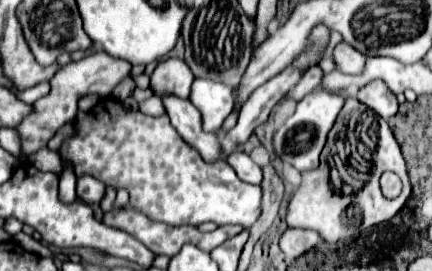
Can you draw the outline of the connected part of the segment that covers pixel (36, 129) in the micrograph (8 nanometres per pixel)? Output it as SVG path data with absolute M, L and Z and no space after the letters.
M96 52L92 56L86 56L86 58L78 60L78 62L70 62L66 66L60 66L58 72L54 74L54 78L50 80L48 96L34 102L34 112L18 128L18 132L22 134L22 150L24 150L24 154L28 156L30 152L42 148L62 124L74 120L76 114L78 114L78 100L82 96L88 96L88 94L110 96L114 86L122 78L128 76L130 68L132 68L130 62L126 62L122 58L114 58L114 56L106 54L106 52Z

